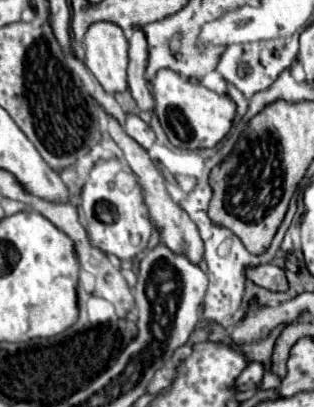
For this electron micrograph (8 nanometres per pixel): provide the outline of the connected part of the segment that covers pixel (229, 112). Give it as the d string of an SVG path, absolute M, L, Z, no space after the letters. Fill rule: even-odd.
M159 69L155 79L149 81L149 91L155 99L155 115L167 135L167 139L181 149L215 147L231 129L235 115L235 103L227 95L205 89L203 85L181 79L171 69Z

